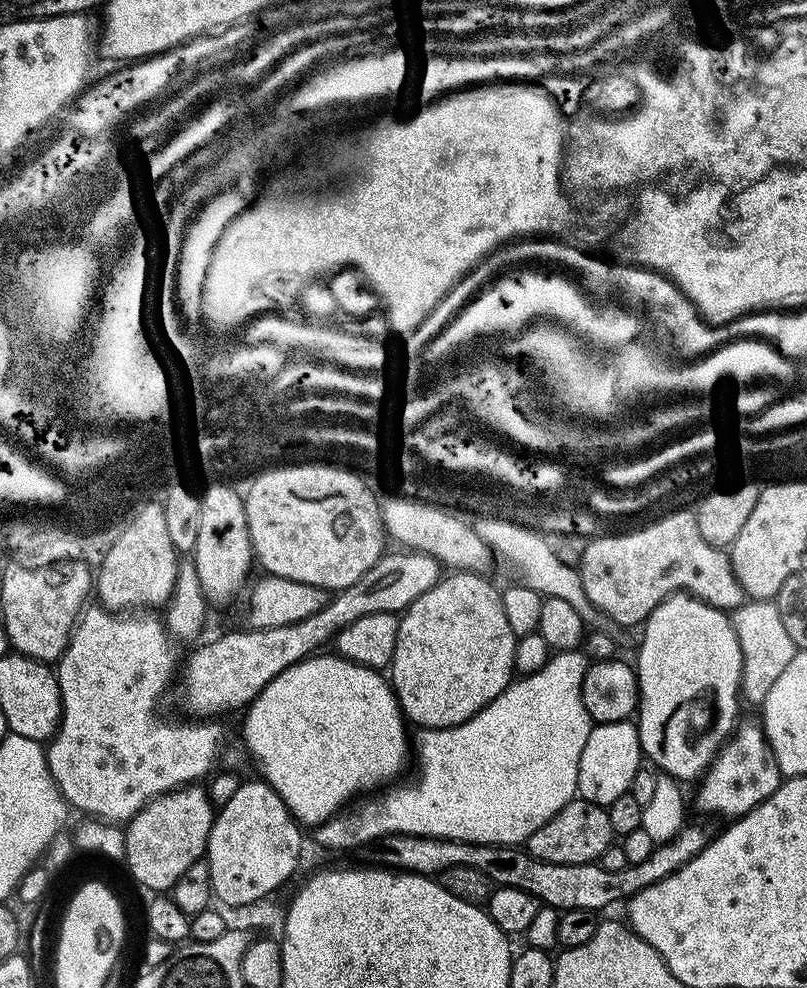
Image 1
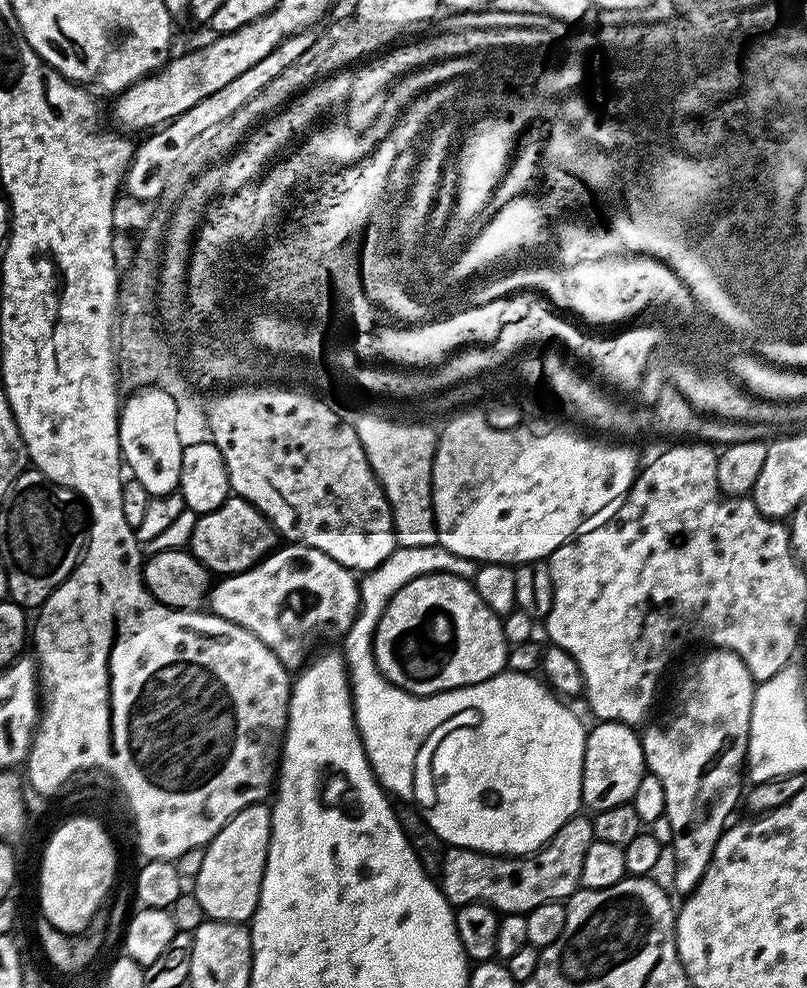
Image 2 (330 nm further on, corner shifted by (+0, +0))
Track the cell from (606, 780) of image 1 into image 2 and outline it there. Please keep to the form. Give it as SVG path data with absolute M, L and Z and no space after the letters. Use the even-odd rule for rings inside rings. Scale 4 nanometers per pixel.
M600 722L597 728L589 727L586 732L586 750L582 762L582 804L589 813L610 810L610 806L622 806L634 798L638 782L646 774L644 746L639 735L636 736L626 724Z

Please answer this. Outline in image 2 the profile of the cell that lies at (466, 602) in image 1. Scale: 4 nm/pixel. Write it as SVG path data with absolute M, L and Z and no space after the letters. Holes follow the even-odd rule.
M445 572L426 574L414 578L414 582L406 582L406 586L402 586L402 590L390 598L390 606L386 606L382 622L378 622L372 645L380 673L394 686L416 696L433 696L439 692L486 682L500 675L508 663L510 647L506 642L503 619L496 616L494 610L482 602L482 598L478 598L475 583Z

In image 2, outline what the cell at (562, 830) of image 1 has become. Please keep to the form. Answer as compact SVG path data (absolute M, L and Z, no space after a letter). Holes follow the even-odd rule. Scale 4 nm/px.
M577 814L568 819L548 844L528 856L492 856L489 852L449 847L440 863L440 891L453 906L488 904L500 914L526 914L546 902L567 901L580 888L582 861L586 859L590 842L595 839L591 819Z

